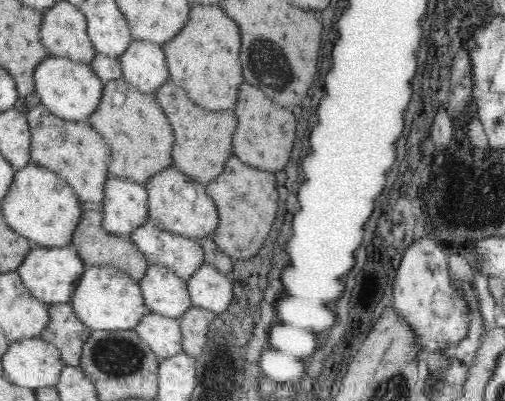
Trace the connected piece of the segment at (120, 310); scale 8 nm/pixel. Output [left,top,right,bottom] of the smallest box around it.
[69,264,148,330]

